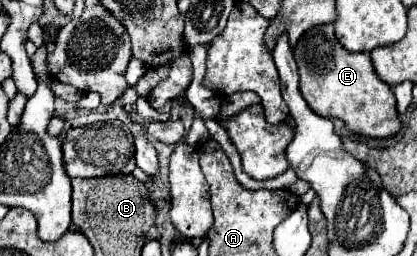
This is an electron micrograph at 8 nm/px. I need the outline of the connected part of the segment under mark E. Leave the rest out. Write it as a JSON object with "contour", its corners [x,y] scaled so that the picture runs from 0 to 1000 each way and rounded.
{"contour":[[[799,90],[736,121],[703,207],[717,262],[722,371],[760,449],[813,465],[842,520],[894,543],[928,543],[957,520],[962,465],[938,340],[899,293],[885,207],[842,207],[808,160]]]}

